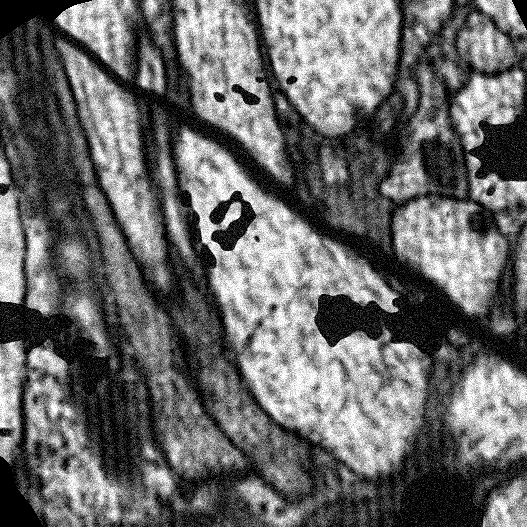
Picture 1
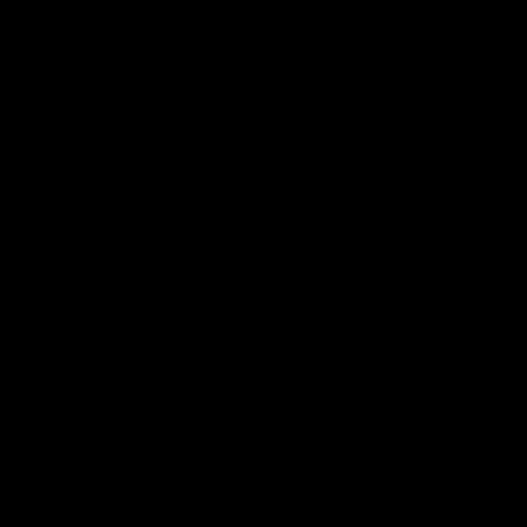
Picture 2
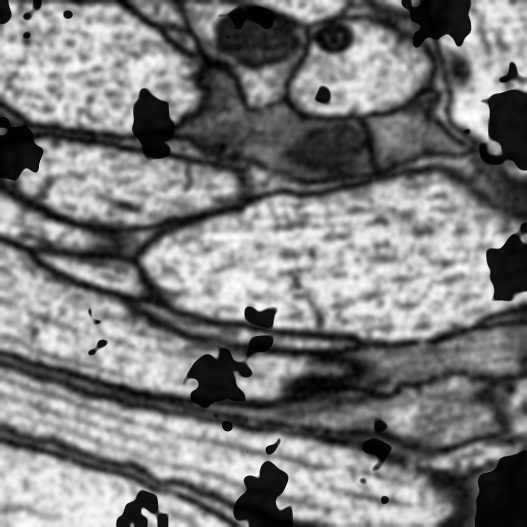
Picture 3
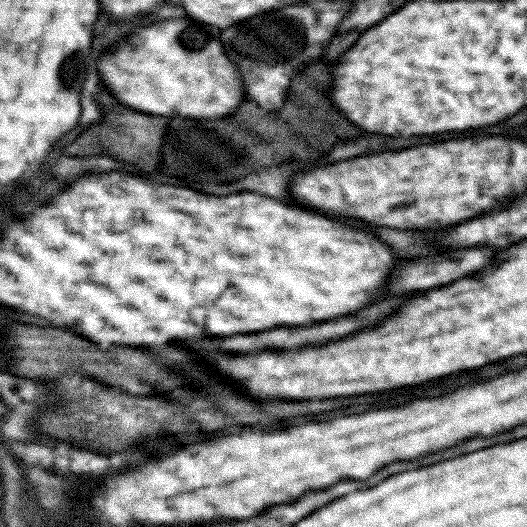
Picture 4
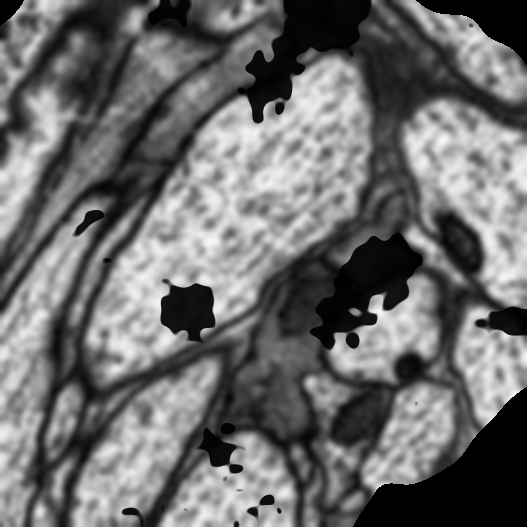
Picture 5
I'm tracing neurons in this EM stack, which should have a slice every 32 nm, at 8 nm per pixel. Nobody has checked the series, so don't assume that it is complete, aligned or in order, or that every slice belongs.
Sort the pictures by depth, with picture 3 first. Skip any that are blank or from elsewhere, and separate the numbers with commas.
3, 4, 5, 1

